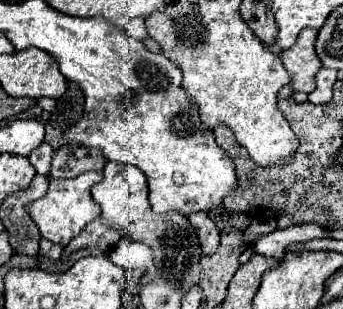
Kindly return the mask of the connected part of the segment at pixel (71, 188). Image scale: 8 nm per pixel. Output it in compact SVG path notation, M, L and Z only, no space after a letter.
M88 171L88 173L69 179L51 178L48 193L28 207L28 213L32 215L44 239L66 247L76 235L80 235L80 231L88 223L92 223L100 215L100 207L92 201L92 195L90 195L92 185L100 183L100 179L102 179L102 173L98 171Z

